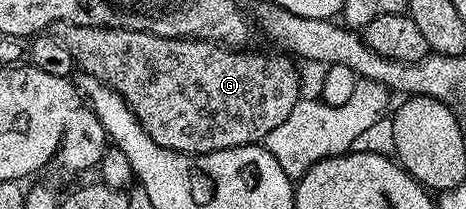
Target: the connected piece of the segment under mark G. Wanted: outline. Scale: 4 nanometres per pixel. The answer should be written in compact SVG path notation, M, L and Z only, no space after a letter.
M65 21L53 24L49 33L69 49L69 57L73 57L80 72L95 75L127 102L143 131L149 133L157 145L186 155L262 144L301 98L299 75L290 63L292 60L283 53L258 55L252 49L232 49L204 39L166 39L133 29L90 27Z

